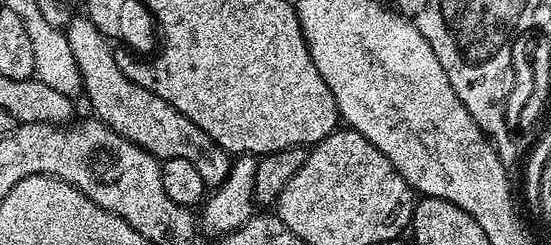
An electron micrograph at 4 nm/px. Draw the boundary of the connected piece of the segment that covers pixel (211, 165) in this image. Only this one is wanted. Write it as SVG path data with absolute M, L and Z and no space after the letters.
M79 16L71 18L66 26L66 32L70 51L74 51L74 59L78 63L78 71L82 75L84 84L82 93L83 96L88 96L88 101L92 104L93 111L96 112L93 114L99 120L105 121L114 131L118 131L118 135L130 139L135 145L142 147L160 161L190 159L190 163L194 163L194 167L198 167L198 175L202 175L205 186L217 187L223 183L233 162L230 154L222 147L218 147L214 143L214 139L210 139L210 135L206 135L206 131L202 131L202 127L198 127L198 123L190 123L190 119L186 119L186 115L182 115L182 111L174 111L174 107L170 107L170 103L166 103L166 99L158 99L158 95L146 91L146 87L138 87L134 83L130 83L130 79L126 79L126 75L122 75L114 53L108 50L110 48L108 38L100 34L98 27L94 27L94 23L89 21L87 16Z

